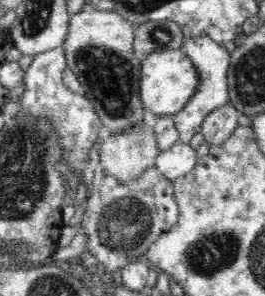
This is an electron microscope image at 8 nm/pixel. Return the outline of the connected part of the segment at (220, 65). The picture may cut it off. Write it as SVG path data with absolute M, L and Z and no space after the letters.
M199 34L194 38L189 38L184 41L182 50L187 53L187 56L195 62L195 66L201 72L201 85L199 91L193 95L193 99L185 105L183 111L173 114L179 130L179 142L189 143L193 139L193 135L199 132L203 120L211 113L211 110L223 107L231 101L229 93L229 65L231 63L231 52L225 49L223 44L219 44L217 40L213 40L211 34Z

